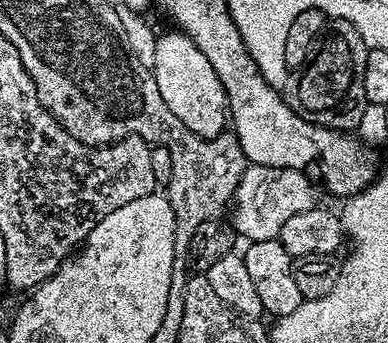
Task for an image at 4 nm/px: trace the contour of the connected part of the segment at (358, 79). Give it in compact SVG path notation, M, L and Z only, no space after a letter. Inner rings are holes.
M335 18L327 21L325 30L312 47L309 56L297 69L289 71L284 97L286 102L299 114L317 126L332 128L343 132L357 131L360 119L364 117L364 108L368 105L364 96L364 64L366 63L366 45L364 36L352 24Z

